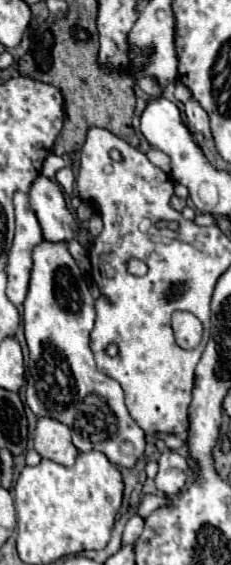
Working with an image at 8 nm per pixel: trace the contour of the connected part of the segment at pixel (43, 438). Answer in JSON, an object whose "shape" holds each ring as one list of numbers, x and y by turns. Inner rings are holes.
{"shape":[[38,417,34,429,34,449,40,457,70,467,76,461,78,449,72,443,70,429,50,417]]}

